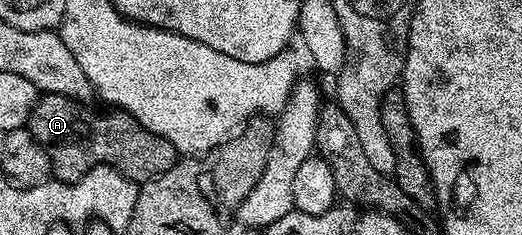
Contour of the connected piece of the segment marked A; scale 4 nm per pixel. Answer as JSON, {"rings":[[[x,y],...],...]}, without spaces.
{"rings":[[[41,93],[36,99],[32,115],[28,117],[27,130],[42,144],[46,156],[52,165],[52,178],[58,182],[78,182],[80,178],[90,172],[90,168],[95,166],[112,166],[119,170],[126,178],[132,179],[137,184],[149,182],[160,174],[167,172],[169,168],[175,166],[178,161],[178,151],[170,140],[142,128],[134,116],[130,116],[125,110],[119,108],[104,108],[99,114],[96,110],[91,110],[91,105],[75,102],[73,98],[67,98],[61,94]]]}

